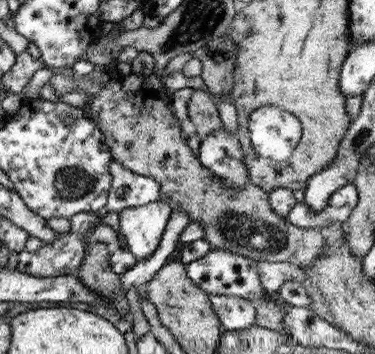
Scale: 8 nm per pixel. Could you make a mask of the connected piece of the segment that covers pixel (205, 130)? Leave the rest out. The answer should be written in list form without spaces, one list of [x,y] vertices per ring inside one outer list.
[[[194,88],[190,100],[188,100],[188,117],[194,123],[200,139],[212,135],[222,127],[222,121],[218,114],[218,107],[214,103],[213,97],[199,88]]]

